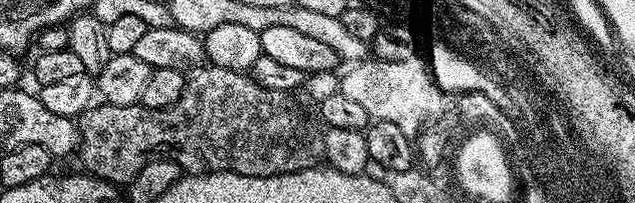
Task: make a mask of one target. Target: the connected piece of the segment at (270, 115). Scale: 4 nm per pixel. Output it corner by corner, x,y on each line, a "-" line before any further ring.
207,63
202,67
195,67
190,70
191,78
187,81
187,86
183,89
183,94
172,103
168,109
159,109
163,107
148,107
142,103
138,105
109,105
106,103
96,103
91,108
85,110
79,118
77,124
79,127
79,147
77,157
83,160
82,168
90,173
92,177
100,177
102,181
110,181
116,187
124,187
155,156
164,157
167,161
176,161
183,168
182,172
187,175
198,175
200,173
236,173
246,177
272,177
273,175
285,175
286,173
300,173
306,169
316,168
324,160
323,139
318,132
311,130
311,125
290,105
288,94
281,91
269,91
269,87
261,87
259,83
243,71
237,69
226,69

